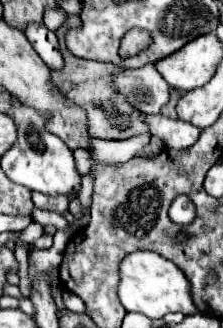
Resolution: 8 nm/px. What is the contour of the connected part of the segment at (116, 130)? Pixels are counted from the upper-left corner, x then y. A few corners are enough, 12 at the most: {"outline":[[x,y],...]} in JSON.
{"outline":[[55,35],[63,69],[53,85],[85,109],[89,133],[129,139],[149,133],[143,113],[113,89],[125,67],[83,61]]}

